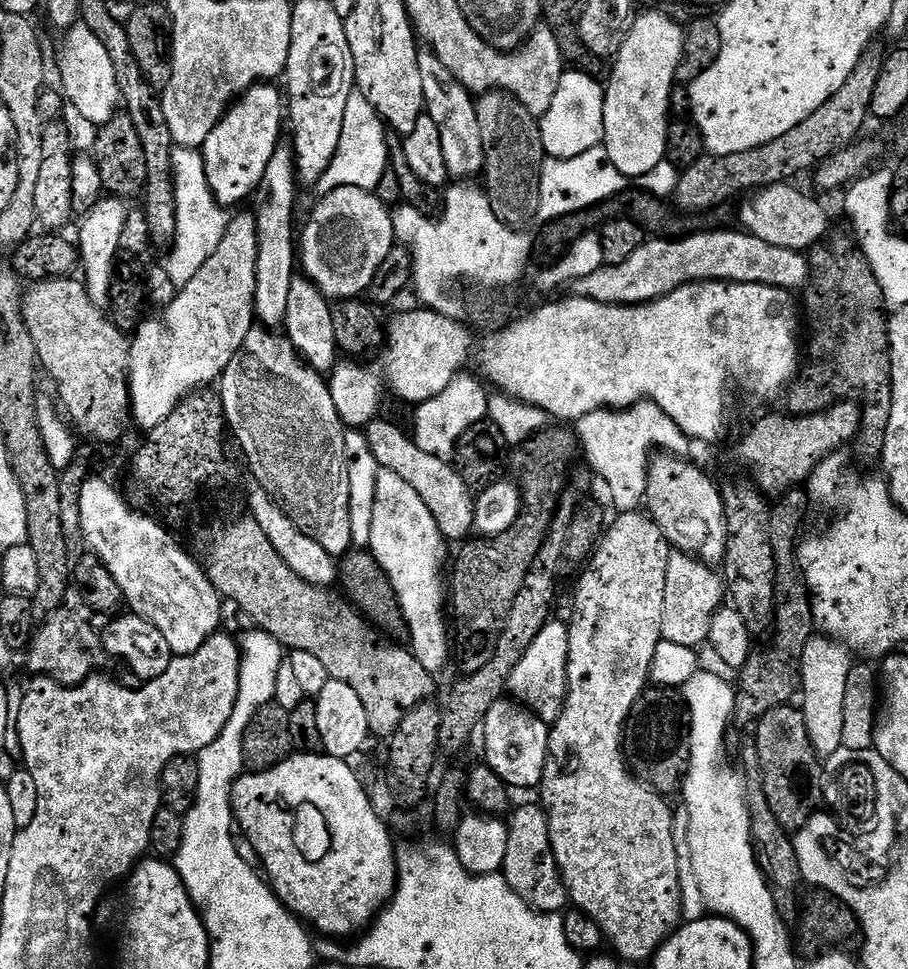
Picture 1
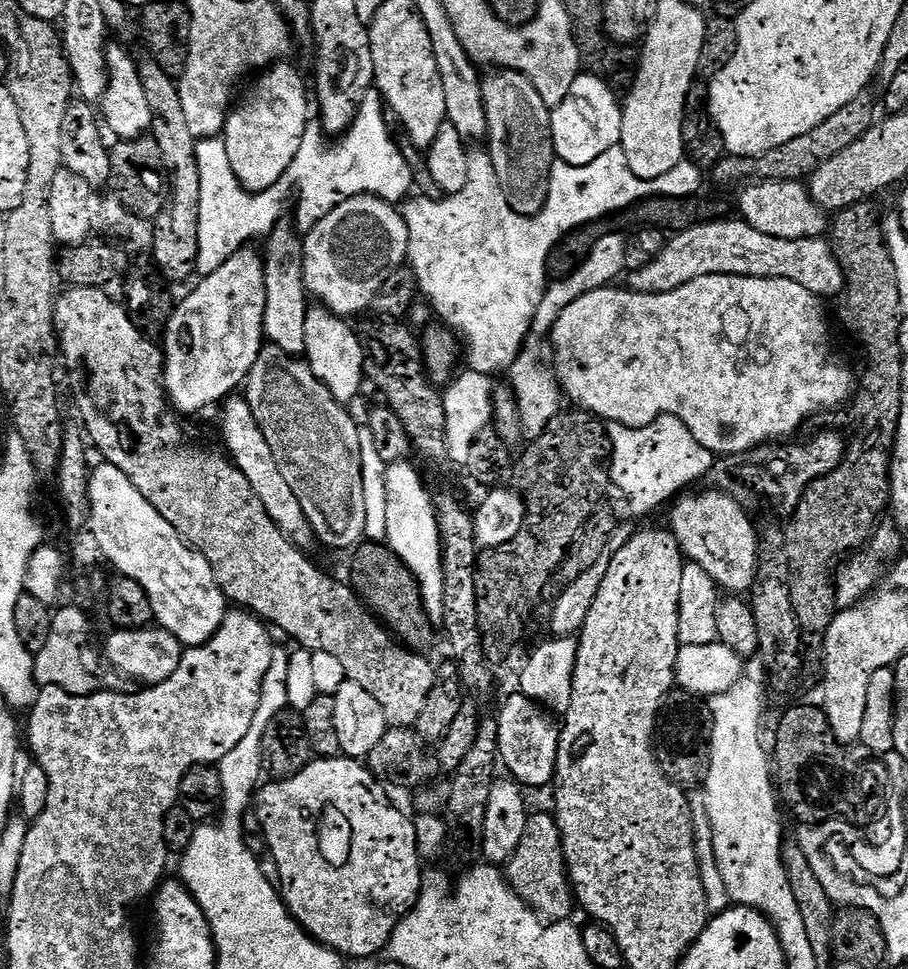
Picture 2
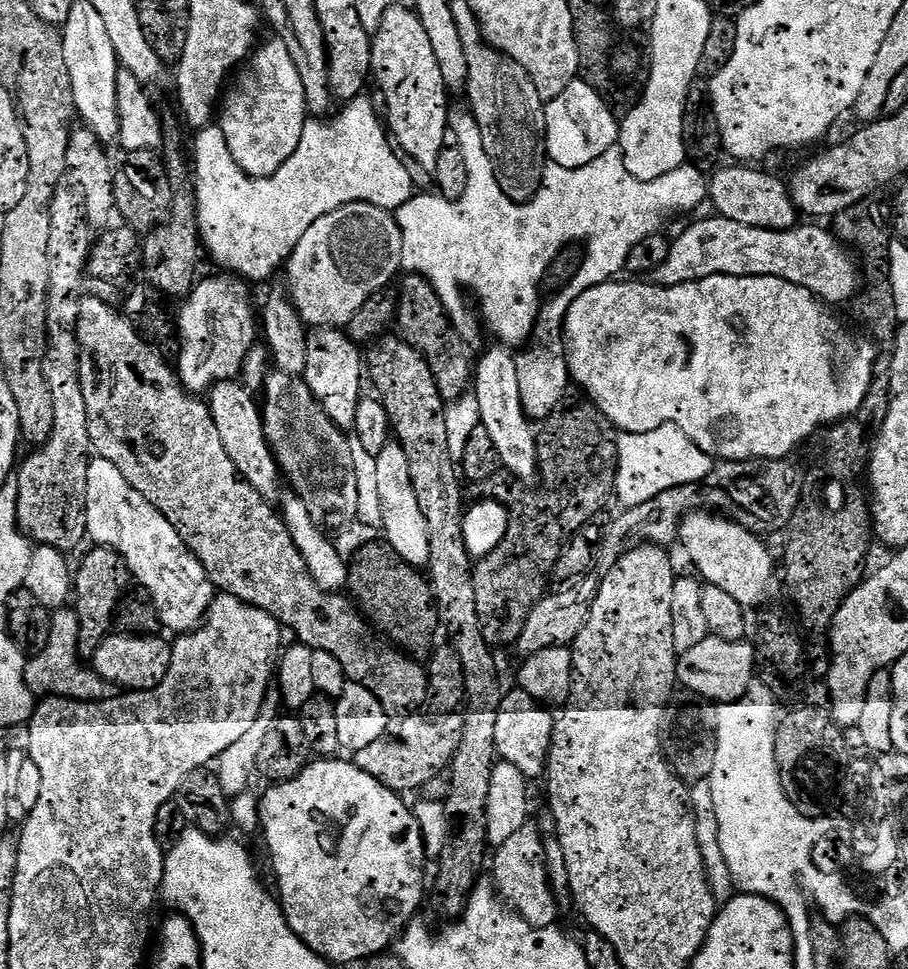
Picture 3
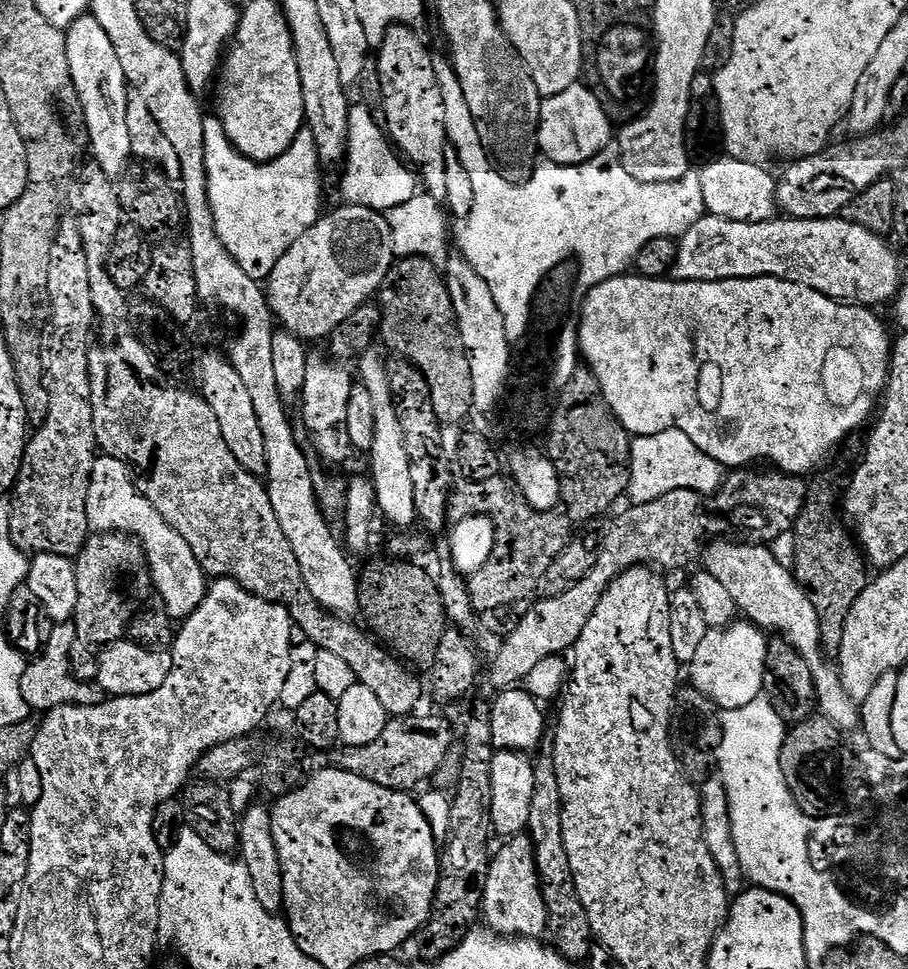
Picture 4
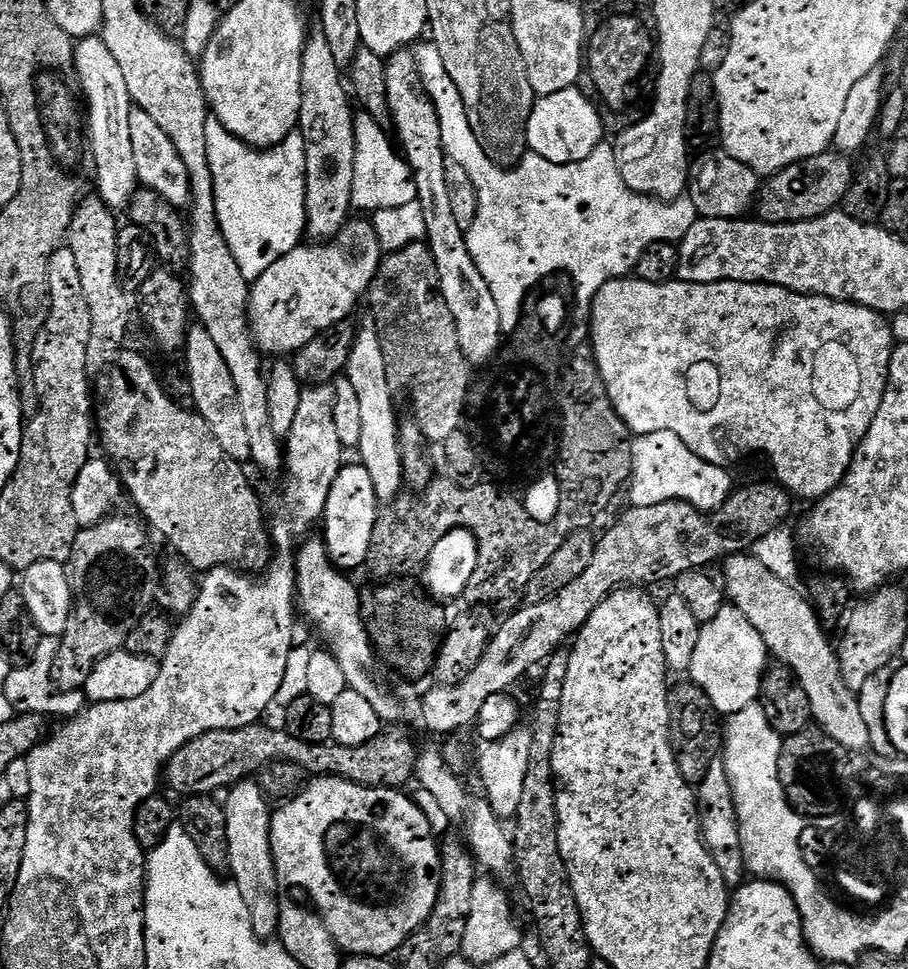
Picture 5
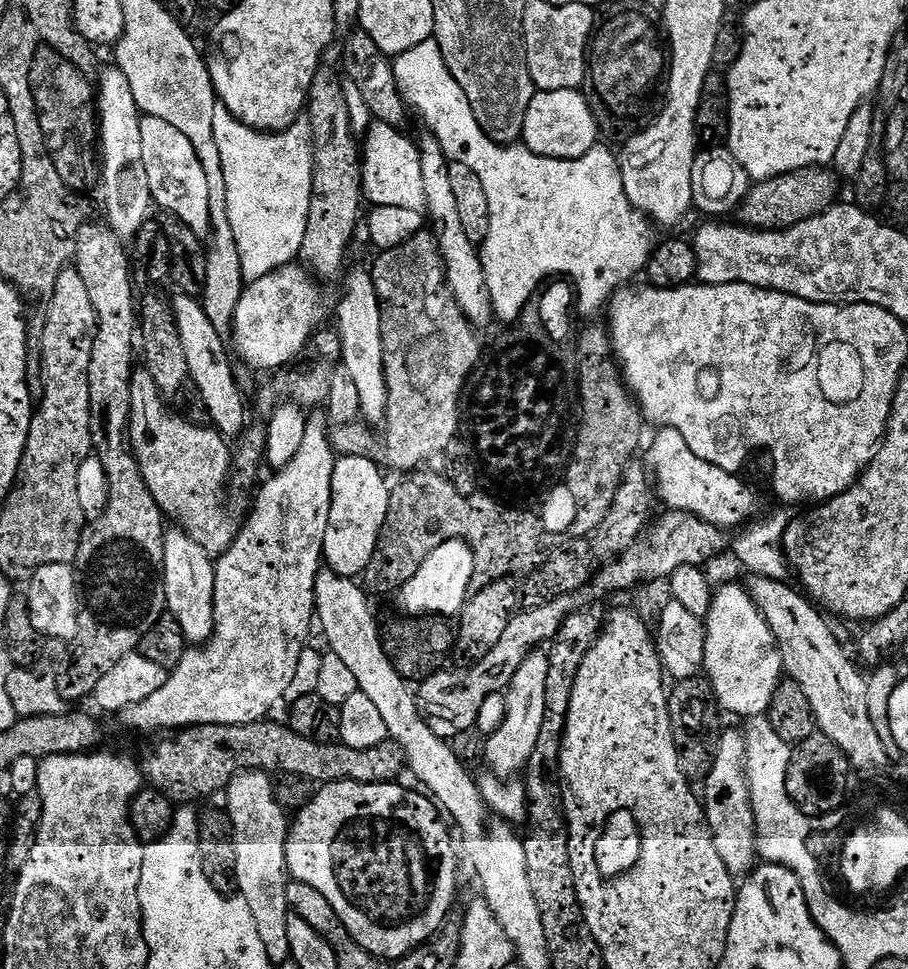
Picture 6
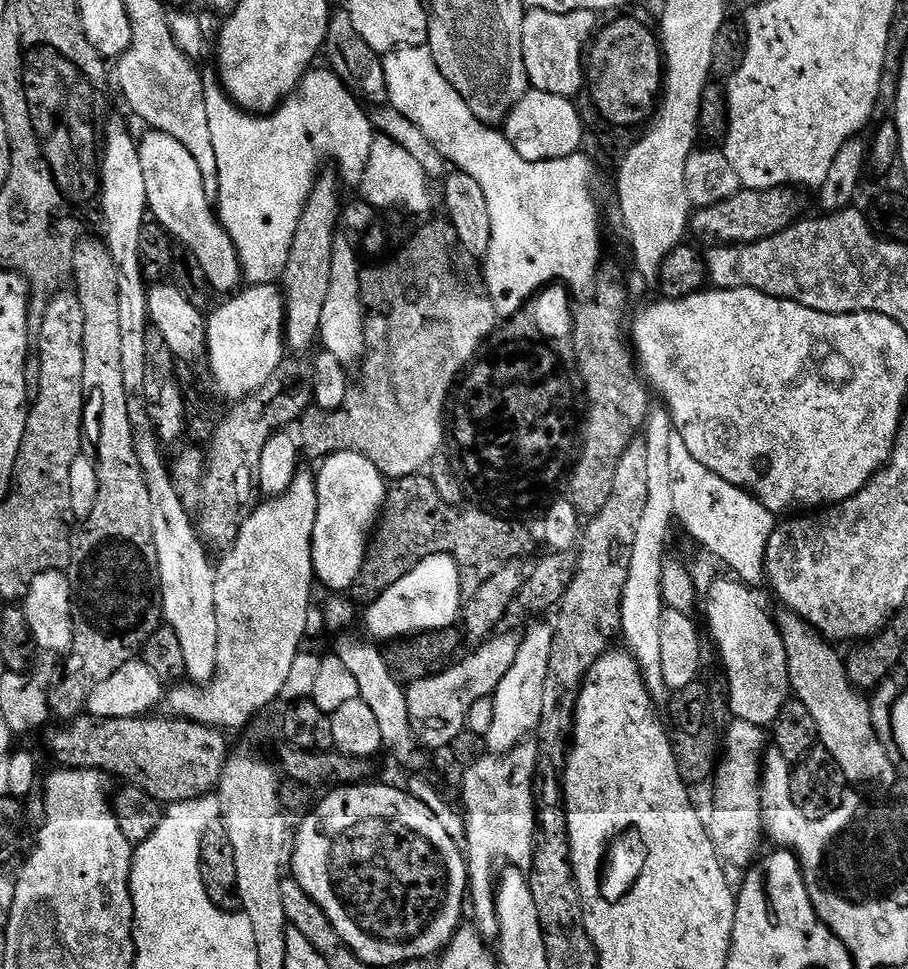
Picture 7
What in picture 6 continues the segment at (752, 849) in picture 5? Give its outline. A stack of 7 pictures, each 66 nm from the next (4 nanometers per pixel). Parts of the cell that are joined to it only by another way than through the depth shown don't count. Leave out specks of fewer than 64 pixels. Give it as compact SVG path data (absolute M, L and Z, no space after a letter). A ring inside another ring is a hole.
M767 715L753 716L747 721L748 724L742 728L744 737L744 775L748 779L748 798L752 801L752 814L756 822L756 851L761 861L769 864L781 864L784 868L810 868L810 864L802 864L802 842L805 825L802 823L804 817L792 800L792 793L786 790L786 774L788 763L792 760L793 749L778 734L774 734L774 726L770 726Z

